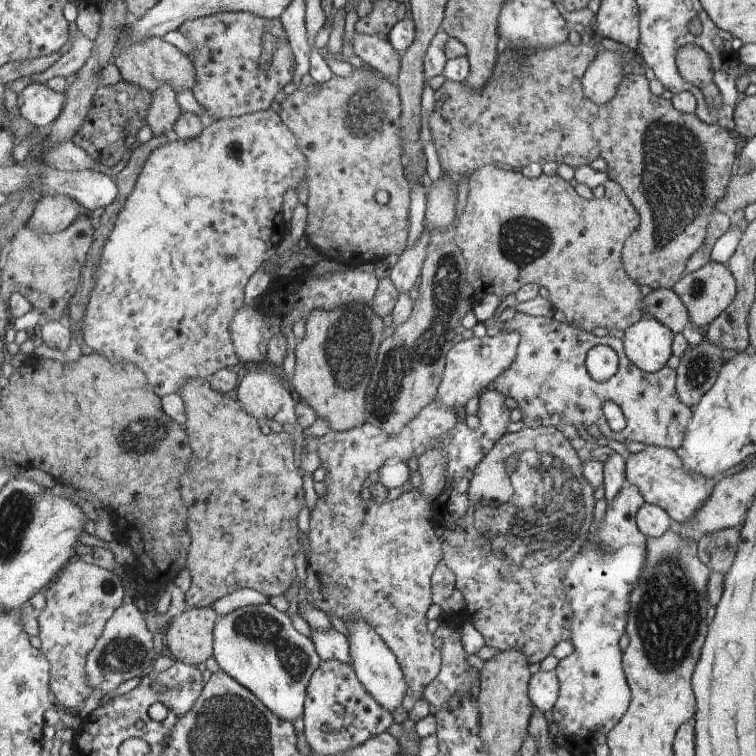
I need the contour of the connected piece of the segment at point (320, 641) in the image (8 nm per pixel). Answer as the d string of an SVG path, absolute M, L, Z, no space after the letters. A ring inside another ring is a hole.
M311 626L309 628L311 632L310 638L314 641L315 648L323 661L337 659L352 664L348 636L341 634L340 630L333 627L326 631L313 630Z

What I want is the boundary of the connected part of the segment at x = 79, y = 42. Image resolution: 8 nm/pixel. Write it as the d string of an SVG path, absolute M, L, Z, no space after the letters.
M79 29L72 35L74 49L61 56L59 60L51 65L45 72L32 75L33 82L45 83L53 76L71 76L85 66L85 62L91 56L91 42Z

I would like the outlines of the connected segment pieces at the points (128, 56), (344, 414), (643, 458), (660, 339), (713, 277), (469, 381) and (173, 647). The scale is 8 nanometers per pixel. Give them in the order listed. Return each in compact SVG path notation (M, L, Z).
M124 27L118 36L113 53L112 61L119 68L122 80L142 86L153 95L167 83L173 85L177 94L185 89L195 90L192 86L195 86L197 74L192 59L179 50L179 47L167 42L164 37L154 36L150 40L133 41L127 38L127 28Z
M371 303L343 305L328 311L317 309L305 322L304 338L295 348L295 371L291 387L299 400L325 418L330 428L348 431L367 422L367 393L379 358L380 344L391 331Z
M645 445L641 452L631 454L627 462L628 484L641 489L645 503L660 506L666 511L674 526L693 518L714 488L713 478L687 473L682 459L674 450L668 448Z
M646 315L628 328L623 337L627 356L641 370L651 374L663 368L671 356L671 330Z
M710 260L704 266L685 274L683 278L675 282L671 289L685 307L691 327L703 332L708 324L727 308L733 296L737 296L733 277L727 272L725 265Z
M511 331L497 332L493 336L473 336L470 339L459 341L447 353L446 370L435 400L455 414L457 410L465 408L469 400L483 394L484 390L487 390L499 375L514 364L521 339L522 331Z
M211 607L186 608L165 631L166 645L177 661L188 665L207 662L214 656L214 628L219 616Z

